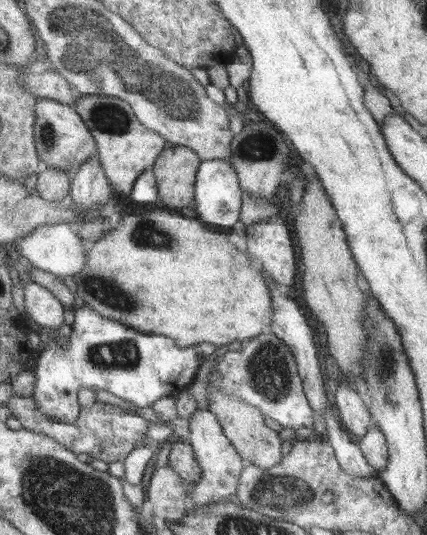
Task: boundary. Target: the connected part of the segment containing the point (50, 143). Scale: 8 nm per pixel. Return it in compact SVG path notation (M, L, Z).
M40 99L38 103L38 123L36 123L36 141L38 155L46 169L58 169L62 173L74 173L84 163L88 163L94 155L98 155L98 143L90 125L82 119L76 107L64 105L54 99Z

